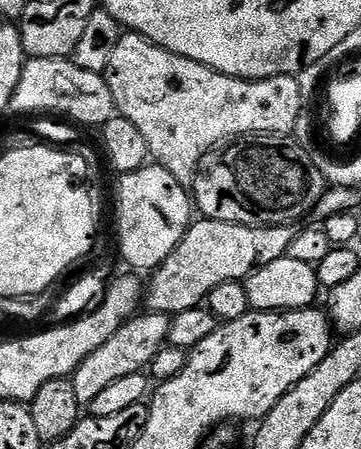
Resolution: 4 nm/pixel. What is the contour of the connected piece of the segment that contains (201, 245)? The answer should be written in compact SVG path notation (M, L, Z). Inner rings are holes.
M194 219L187 234L183 234L183 242L179 242L179 246L175 246L175 250L171 250L171 254L167 254L167 258L148 277L144 307L170 318L183 314L183 310L202 307L215 286L222 282L243 282L255 269L287 256L294 235L294 229L287 224L256 228L235 222Z

